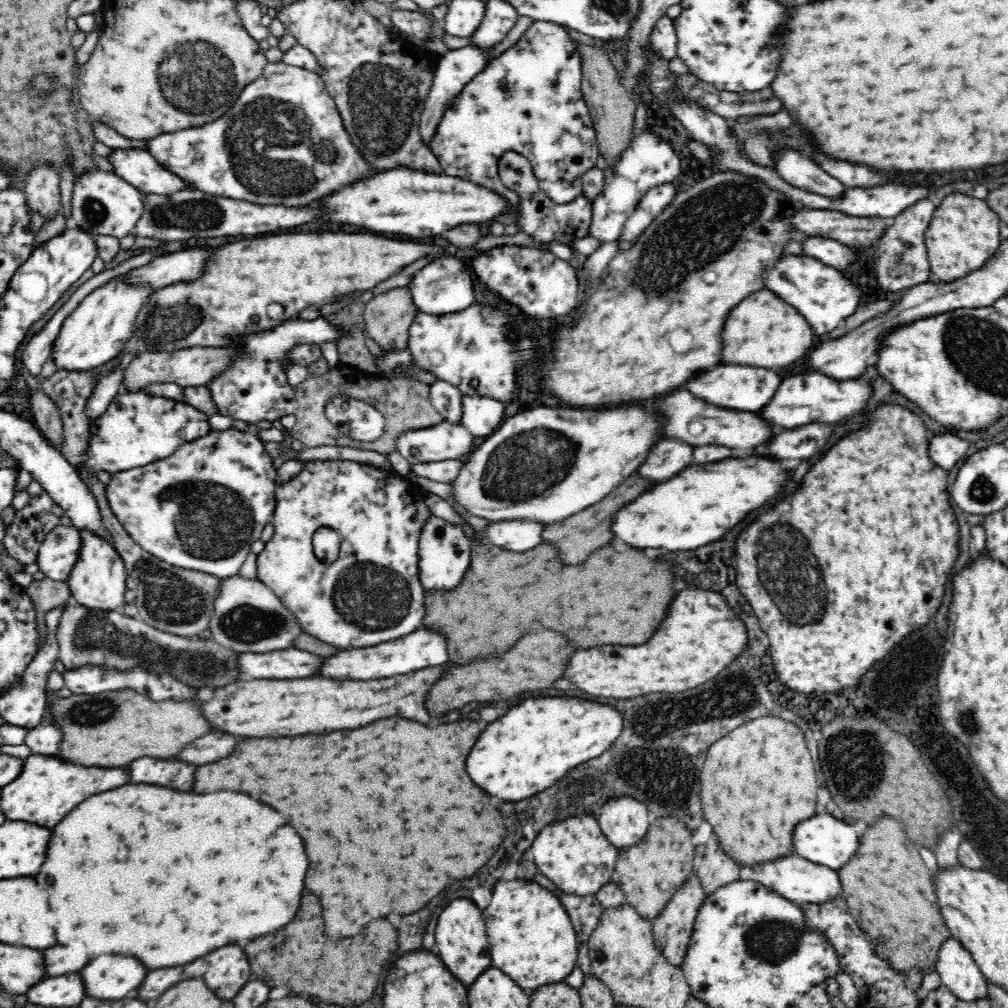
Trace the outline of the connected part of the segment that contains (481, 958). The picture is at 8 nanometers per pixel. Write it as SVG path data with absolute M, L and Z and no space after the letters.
M454 900L438 919L436 928L436 944L438 957L452 976L467 988L472 986L478 976L482 976L488 968L492 967L490 958L491 946L486 936L486 926L482 920L482 912L470 900Z

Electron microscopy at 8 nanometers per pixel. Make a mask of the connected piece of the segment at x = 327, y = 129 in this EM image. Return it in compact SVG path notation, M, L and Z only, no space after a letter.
M282 60L279 63L268 62L260 73L260 76L256 78L254 82L244 87L244 90L242 90L240 96L238 96L236 102L232 105L232 108L230 108L222 118L217 118L206 125L190 128L188 130L178 130L178 132L172 132L170 134L160 134L160 136L156 136L156 138L152 138L148 141L148 151L150 151L150 154L154 155L164 167L168 168L168 170L192 182L194 188L198 188L213 196L256 202L256 205L282 204L283 206L290 207L317 206L321 201L336 195L338 190L348 188L348 186L358 184L358 182L364 182L364 180L370 180L372 176L376 176L376 174L382 172L382 170L376 169L376 167L362 155L362 151L358 149L356 143L352 143L352 139L350 139L350 135L348 135L348 131L346 131L346 127L344 127L340 111L337 110L334 99L325 89L321 76L298 66L290 66Z

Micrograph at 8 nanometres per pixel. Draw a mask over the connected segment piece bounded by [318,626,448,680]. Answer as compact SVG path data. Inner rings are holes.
M422 626L415 632L406 636L383 642L382 644L372 646L372 648L362 648L360 650L346 650L338 656L328 658L324 662L321 674L335 680L378 680L377 678L392 678L400 674L408 674L425 666L434 666L444 661L448 661L448 645L446 645L446 635L436 631L428 630Z

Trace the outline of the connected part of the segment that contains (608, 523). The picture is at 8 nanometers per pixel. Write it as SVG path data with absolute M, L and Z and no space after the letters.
M640 474L626 479L618 488L612 490L606 498L596 502L594 506L588 506L587 509L581 510L564 520L553 522L544 526L544 542L558 544L562 550L564 562L580 564L584 562L594 550L602 548L612 540L612 524L616 520L618 510L622 510L628 502L634 502L638 496L646 494L652 490L652 479L648 479Z

